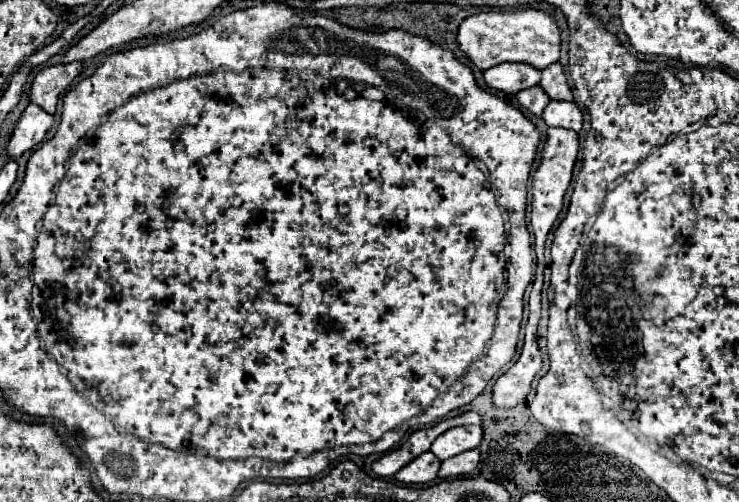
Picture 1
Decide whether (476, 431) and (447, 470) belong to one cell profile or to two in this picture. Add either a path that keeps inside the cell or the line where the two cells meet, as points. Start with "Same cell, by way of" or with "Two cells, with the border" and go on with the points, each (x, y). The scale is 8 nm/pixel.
Two cells, with the border (442, 461), (447, 460), (448, 458), (452, 458), (452, 456), (457, 456), (458, 454), (467, 452), (468, 450), (479, 448)

